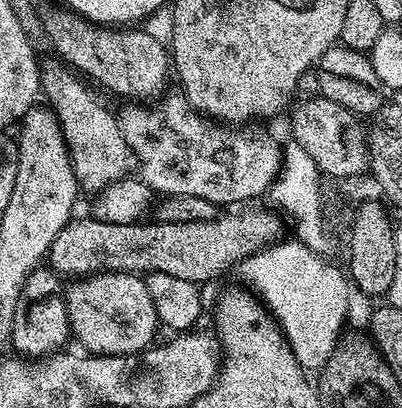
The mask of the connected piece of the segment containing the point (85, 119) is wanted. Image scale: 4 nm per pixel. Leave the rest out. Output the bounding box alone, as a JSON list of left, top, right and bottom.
[40,58,113,194]

